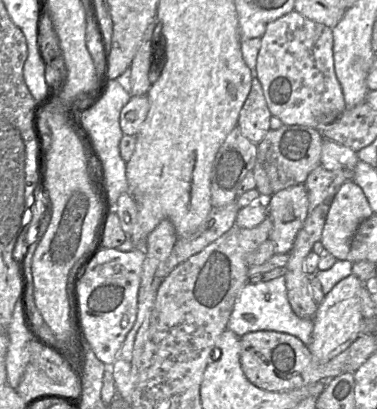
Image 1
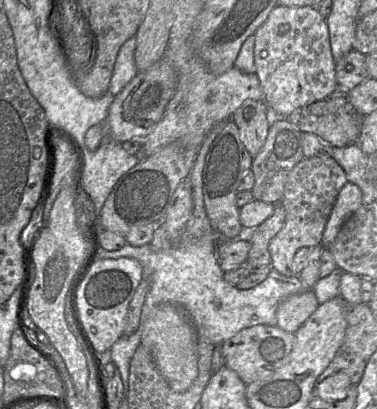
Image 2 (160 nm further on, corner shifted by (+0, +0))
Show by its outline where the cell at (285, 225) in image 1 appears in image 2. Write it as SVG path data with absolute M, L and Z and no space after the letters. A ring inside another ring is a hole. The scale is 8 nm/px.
M276 203L273 214L258 227L248 232L250 250L246 263L254 269L271 264L269 253L270 240L281 230L285 222L285 210L281 203Z

